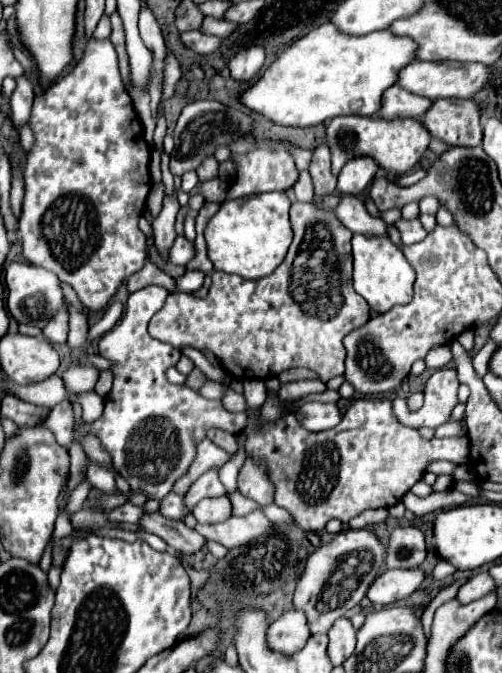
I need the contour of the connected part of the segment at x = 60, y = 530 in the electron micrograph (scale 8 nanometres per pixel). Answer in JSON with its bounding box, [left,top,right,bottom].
[53,511,73,539]

